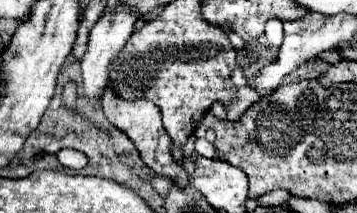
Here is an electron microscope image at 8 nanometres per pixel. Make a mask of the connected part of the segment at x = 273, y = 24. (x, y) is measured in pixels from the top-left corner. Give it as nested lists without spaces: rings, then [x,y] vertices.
[[[270,20],[266,22],[266,42],[272,46],[282,44],[282,22],[278,20]]]

